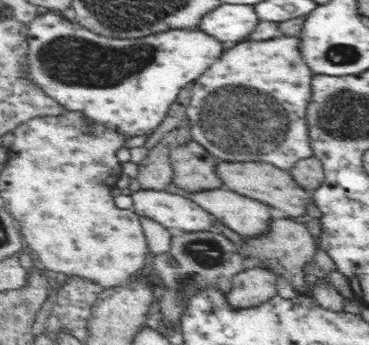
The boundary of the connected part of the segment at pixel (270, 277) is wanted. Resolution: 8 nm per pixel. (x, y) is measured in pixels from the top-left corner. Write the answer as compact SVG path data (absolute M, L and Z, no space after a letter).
M251 268L237 274L225 298L233 309L254 307L277 294L279 275L266 268Z

